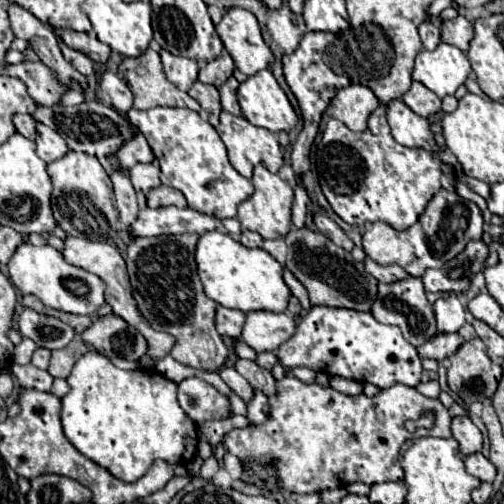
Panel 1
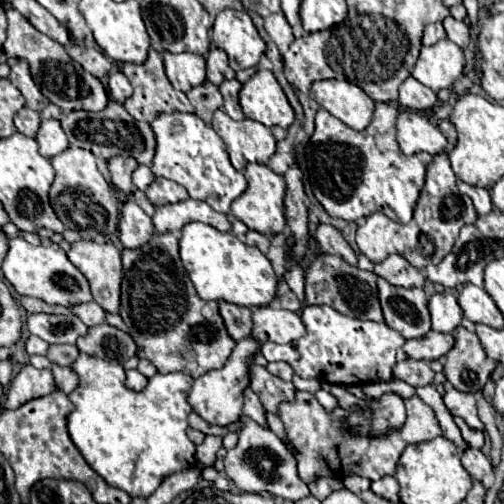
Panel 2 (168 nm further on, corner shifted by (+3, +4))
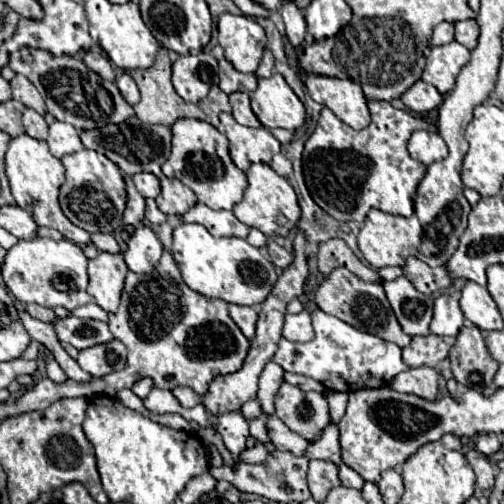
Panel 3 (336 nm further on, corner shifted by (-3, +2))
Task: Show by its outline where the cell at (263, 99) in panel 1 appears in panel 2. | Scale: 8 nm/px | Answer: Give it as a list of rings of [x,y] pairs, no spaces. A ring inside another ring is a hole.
[[[257,70],[243,84],[239,100],[243,114],[249,120],[265,124],[267,128],[275,124],[279,124],[281,128],[289,128],[295,120],[295,112],[271,70]]]

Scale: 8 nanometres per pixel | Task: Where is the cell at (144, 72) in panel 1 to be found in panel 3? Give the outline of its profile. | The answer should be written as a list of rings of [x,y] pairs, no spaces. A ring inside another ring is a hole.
[[[165,48],[159,50],[157,60],[155,60],[155,64],[151,68],[147,68],[147,70],[131,70],[129,74],[131,74],[131,78],[137,82],[137,86],[141,90],[141,100],[133,106],[135,108],[135,116],[139,120],[143,120],[147,124],[171,126],[179,118],[199,118],[199,120],[205,118],[205,112],[197,104],[191,104],[191,102],[183,100],[175,92],[175,88],[171,84],[171,60],[169,60]]]

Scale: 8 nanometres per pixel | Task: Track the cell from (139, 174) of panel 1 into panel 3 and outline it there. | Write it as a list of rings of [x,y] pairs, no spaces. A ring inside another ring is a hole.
[[[139,172],[133,176],[133,184],[143,194],[143,198],[157,198],[159,194],[159,180],[151,172]]]

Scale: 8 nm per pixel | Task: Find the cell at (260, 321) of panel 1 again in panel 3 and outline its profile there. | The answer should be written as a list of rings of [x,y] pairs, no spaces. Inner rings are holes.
[[[299,312],[299,314],[285,314],[285,326],[283,326],[283,336],[293,342],[309,342],[315,338],[313,326],[311,326],[311,316],[309,312]]]

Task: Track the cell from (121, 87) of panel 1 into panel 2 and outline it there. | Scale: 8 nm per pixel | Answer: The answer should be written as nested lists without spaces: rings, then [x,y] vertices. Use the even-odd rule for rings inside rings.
[[[113,70],[109,74],[109,92],[111,92],[113,100],[117,100],[117,102],[125,102],[133,94],[131,84],[121,70]]]

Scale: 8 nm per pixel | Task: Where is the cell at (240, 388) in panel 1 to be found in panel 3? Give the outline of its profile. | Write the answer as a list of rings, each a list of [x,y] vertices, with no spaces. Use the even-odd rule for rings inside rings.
[[[269,414],[265,418],[265,428],[267,428],[267,434],[269,434],[269,440],[275,448],[279,450],[289,450],[289,452],[295,452],[297,456],[305,452],[305,448],[309,446],[309,442],[305,438],[301,438],[299,434],[291,432],[279,418],[277,414]]]

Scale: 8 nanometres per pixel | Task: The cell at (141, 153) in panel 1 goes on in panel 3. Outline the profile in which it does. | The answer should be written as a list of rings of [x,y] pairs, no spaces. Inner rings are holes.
[[[125,176],[125,184],[127,184],[127,208],[125,208],[125,216],[123,222],[129,226],[135,226],[143,220],[143,212],[145,212],[145,198],[139,194],[139,190],[135,188],[131,176]]]

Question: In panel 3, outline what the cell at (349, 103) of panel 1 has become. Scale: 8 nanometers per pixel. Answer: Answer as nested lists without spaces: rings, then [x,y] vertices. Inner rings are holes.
[[[309,74],[305,86],[315,102],[327,106],[341,122],[355,130],[363,130],[371,122],[363,90],[353,80],[339,80],[329,76]]]

